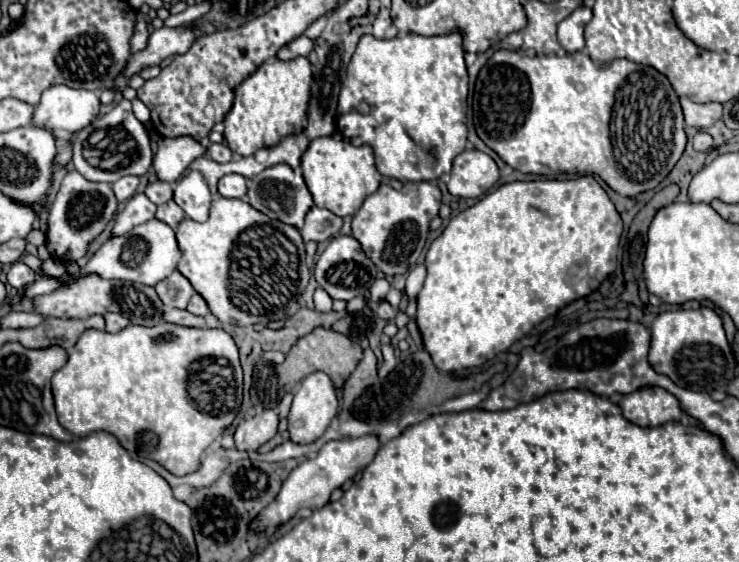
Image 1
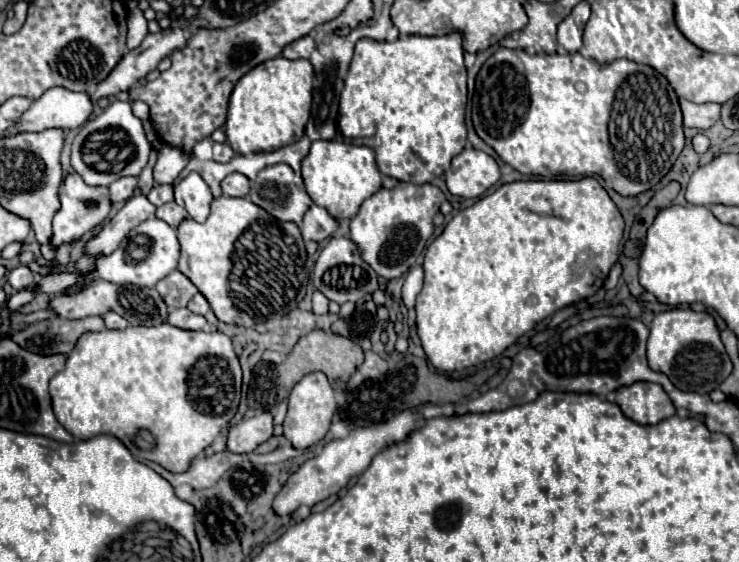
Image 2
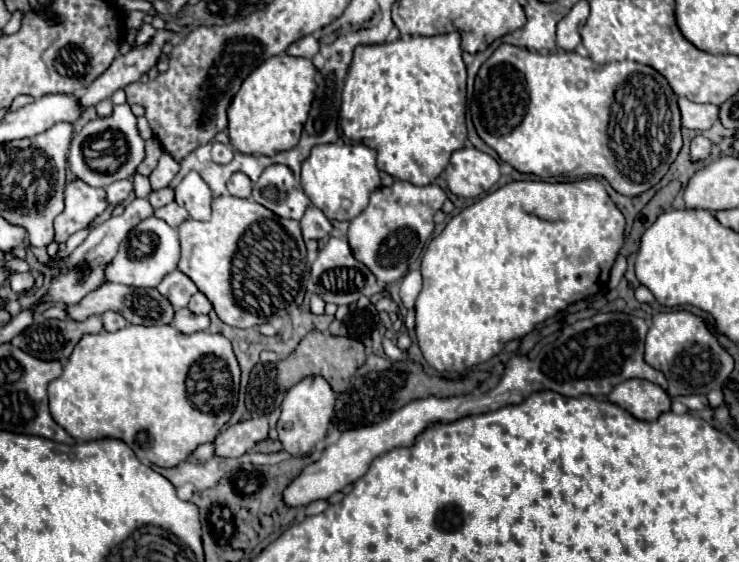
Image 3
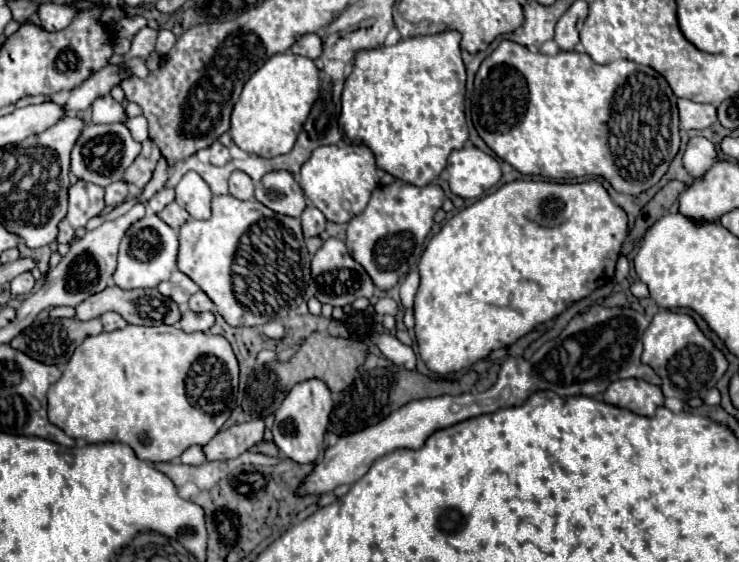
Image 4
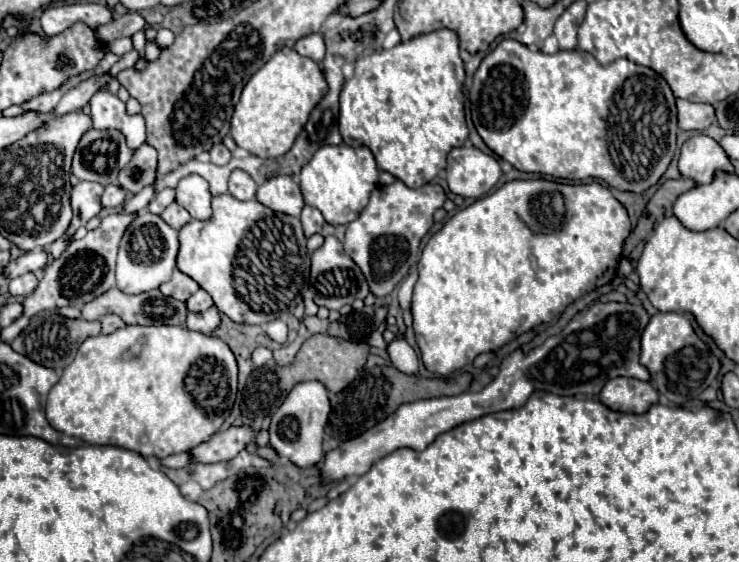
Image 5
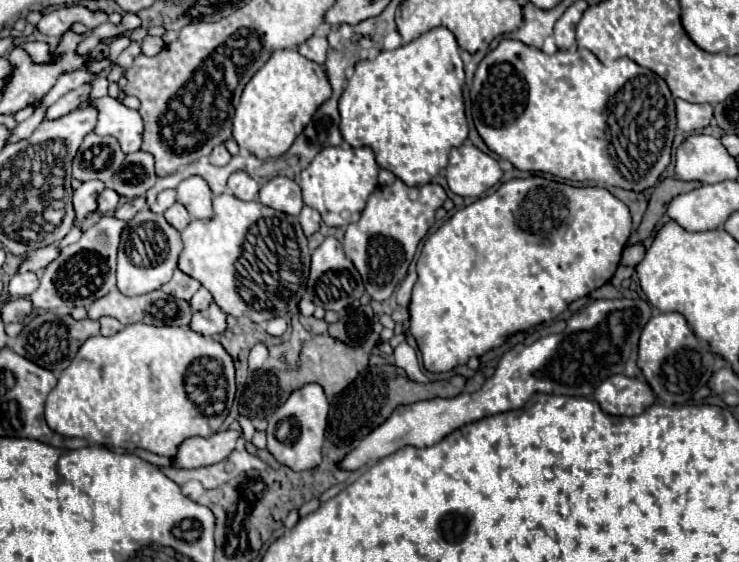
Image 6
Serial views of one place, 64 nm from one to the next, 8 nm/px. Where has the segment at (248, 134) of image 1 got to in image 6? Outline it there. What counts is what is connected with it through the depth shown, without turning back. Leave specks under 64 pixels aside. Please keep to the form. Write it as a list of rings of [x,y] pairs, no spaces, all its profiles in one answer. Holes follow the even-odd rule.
[[[276,50],[246,84],[232,120],[232,138],[256,158],[282,156],[330,94],[332,88],[320,64],[304,58],[298,50]]]

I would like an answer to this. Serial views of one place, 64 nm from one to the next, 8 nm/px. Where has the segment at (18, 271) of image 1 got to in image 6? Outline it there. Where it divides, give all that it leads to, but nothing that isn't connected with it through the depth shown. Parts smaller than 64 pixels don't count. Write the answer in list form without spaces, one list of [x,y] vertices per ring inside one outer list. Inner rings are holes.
[[[24,272],[24,274],[14,274],[10,280],[10,296],[14,298],[26,298],[30,296],[38,286],[38,278],[34,272]]]

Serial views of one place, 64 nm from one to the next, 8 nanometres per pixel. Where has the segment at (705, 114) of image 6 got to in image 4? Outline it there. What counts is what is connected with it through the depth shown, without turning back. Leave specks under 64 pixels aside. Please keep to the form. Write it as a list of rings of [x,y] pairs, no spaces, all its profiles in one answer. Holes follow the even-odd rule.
[[[680,98],[678,110],[680,110],[680,126],[686,130],[704,130],[718,120],[716,108],[712,104],[698,104]]]

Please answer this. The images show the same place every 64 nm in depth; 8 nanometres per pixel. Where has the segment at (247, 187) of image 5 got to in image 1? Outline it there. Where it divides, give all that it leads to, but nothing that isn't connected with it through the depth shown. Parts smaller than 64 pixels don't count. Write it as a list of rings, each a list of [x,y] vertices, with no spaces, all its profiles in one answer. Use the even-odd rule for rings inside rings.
[[[228,174],[220,178],[218,192],[224,198],[244,198],[246,196],[246,178],[240,174]]]

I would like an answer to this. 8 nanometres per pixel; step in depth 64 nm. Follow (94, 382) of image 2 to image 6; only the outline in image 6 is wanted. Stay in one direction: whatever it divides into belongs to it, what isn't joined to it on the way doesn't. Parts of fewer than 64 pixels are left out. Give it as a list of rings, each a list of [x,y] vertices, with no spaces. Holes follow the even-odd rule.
[[[130,324],[126,326],[124,330],[116,332],[114,336],[92,336],[88,338],[76,358],[72,360],[72,364],[60,374],[58,378],[58,384],[56,388],[48,394],[46,398],[46,422],[48,426],[62,434],[62,436],[76,436],[76,438],[84,438],[92,444],[102,444],[102,446],[108,446],[108,448],[126,448],[126,450],[136,450],[136,448],[142,448],[142,450],[148,450],[148,452],[154,452],[154,454],[160,454],[160,456],[176,456],[178,454],[178,446],[188,440],[188,438],[194,438],[194,436],[210,436],[214,432],[220,430],[224,418],[228,416],[230,412],[230,406],[234,402],[234,392],[236,392],[236,382],[234,382],[234,362],[232,362],[232,356],[226,352],[226,348],[214,340],[214,338],[206,338],[202,334],[196,334],[192,332],[188,326],[180,326],[180,328],[174,328],[174,326],[148,326],[148,324]]]

